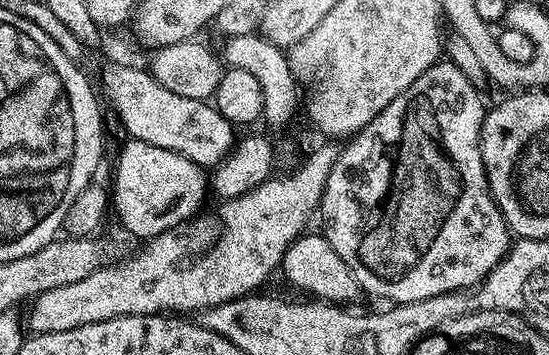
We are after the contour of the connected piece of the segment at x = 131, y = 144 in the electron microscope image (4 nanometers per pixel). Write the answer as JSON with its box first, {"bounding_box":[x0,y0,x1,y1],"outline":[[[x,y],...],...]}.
{"bounding_box":[109,138,209,240],"outline":[[[131,138],[123,146],[123,151],[119,154],[119,159],[115,162],[115,179],[109,182],[109,193],[113,199],[113,214],[119,217],[119,222],[132,234],[135,238],[143,238],[139,240],[150,240],[156,238],[161,232],[173,230],[183,225],[185,222],[191,221],[196,214],[204,209],[203,201],[207,198],[207,190],[209,194],[209,174],[204,167],[199,166],[193,160],[189,160],[185,156],[181,156],[177,152],[169,152],[169,148],[157,148],[153,144],[145,144],[145,140],[137,140]]]}

